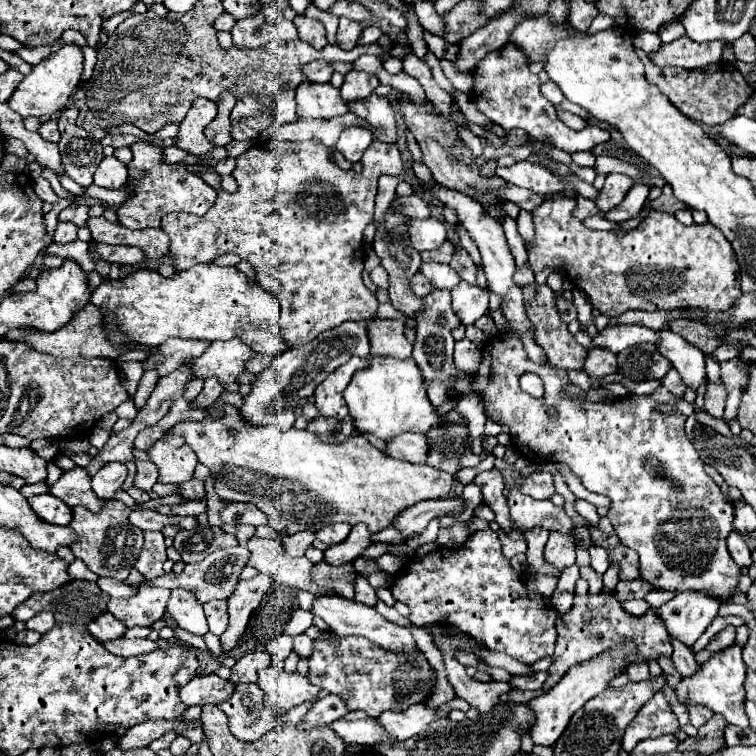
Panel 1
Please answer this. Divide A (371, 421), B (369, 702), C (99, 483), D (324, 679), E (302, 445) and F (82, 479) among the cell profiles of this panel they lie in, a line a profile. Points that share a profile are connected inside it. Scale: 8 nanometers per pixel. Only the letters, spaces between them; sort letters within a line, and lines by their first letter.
A
B D
C
E
F

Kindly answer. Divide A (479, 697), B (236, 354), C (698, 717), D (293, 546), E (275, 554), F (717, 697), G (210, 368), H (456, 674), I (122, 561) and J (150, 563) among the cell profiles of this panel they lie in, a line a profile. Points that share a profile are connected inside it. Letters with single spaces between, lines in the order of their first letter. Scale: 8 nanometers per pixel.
A H
B G
C
D
E
F
I
J

